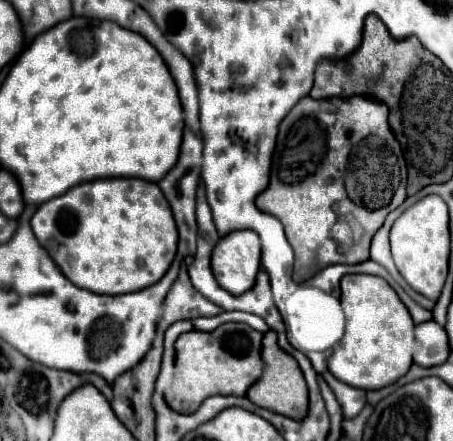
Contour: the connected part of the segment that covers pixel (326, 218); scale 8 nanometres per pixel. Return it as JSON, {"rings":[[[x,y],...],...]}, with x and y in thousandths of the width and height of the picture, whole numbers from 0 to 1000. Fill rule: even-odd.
{"rings":[[[784,215],[784,220],[770,220],[770,224],[731,220],[731,224],[709,224],[709,229],[695,229],[695,224],[687,224],[687,220],[669,220],[669,224],[634,256],[634,265],[620,274],[620,283],[616,283],[616,306],[611,306],[611,333],[607,333],[607,351],[603,351],[598,410],[594,410],[594,424],[589,424],[581,438],[572,438],[572,447],[563,451],[563,460],[567,460],[567,469],[572,469],[576,478],[598,483],[598,488],[607,488],[607,492],[620,497],[620,506],[625,506],[625,515],[629,515],[629,528],[634,528],[634,542],[638,542],[638,551],[642,551],[642,560],[647,560],[647,569],[651,569],[651,605],[647,605],[647,637],[651,637],[651,642],[673,642],[673,637],[682,637],[700,615],[709,615],[713,605],[735,601],[735,596],[757,596],[757,592],[801,596],[801,592],[810,592],[810,587],[815,587],[815,556],[819,556],[819,542],[823,542],[828,524],[845,510],[850,492],[894,456],[894,447],[898,447],[898,433],[894,433],[894,379],[841,379],[841,388],[837,388],[837,392],[841,392],[841,397],[837,397],[837,429],[823,429],[823,433],[828,433],[828,447],[766,447],[766,433],[762,433],[762,374],[766,374],[766,356],[770,356],[779,329],[788,329],[797,315],[806,315],[806,311],[815,311],[815,306],[832,306],[832,311],[841,311],[841,315],[850,315],[854,324],[876,329],[876,315],[872,315],[872,306],[863,302],[863,288],[859,288],[859,279],[854,279],[854,261],[859,261],[859,247],[854,247],[850,234],[841,234],[841,229],[832,229],[832,224],[801,220],[801,215]],[[735,422],[757,422],[757,433],[762,433],[759,454],[740,458]]]}

